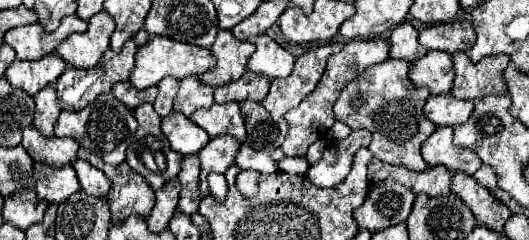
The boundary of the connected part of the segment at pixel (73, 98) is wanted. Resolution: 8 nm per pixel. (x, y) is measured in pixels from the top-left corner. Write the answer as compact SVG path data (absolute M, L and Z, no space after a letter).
M128 41L126 47L120 51L120 53L114 53L112 49L108 49L102 59L98 61L96 67L92 69L74 69L74 67L68 67L60 77L58 77L58 103L64 111L78 111L78 109L84 109L86 105L90 105L98 95L102 93L108 93L112 89L114 83L120 83L120 81L128 81L132 69L134 69L134 63L136 63L136 49L134 47L134 41Z

